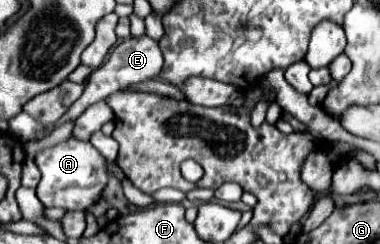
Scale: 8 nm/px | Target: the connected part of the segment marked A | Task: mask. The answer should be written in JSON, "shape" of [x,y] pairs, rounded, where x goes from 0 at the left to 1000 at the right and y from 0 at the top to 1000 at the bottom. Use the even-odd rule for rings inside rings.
{"shape":[[[182,561],[166,586],[150,586],[129,611],[103,619],[92,643],[92,676],[108,701],[108,742],[97,758],[97,807],[118,848],[224,865],[271,816],[271,791],[287,742],[282,660],[234,578]]]}

